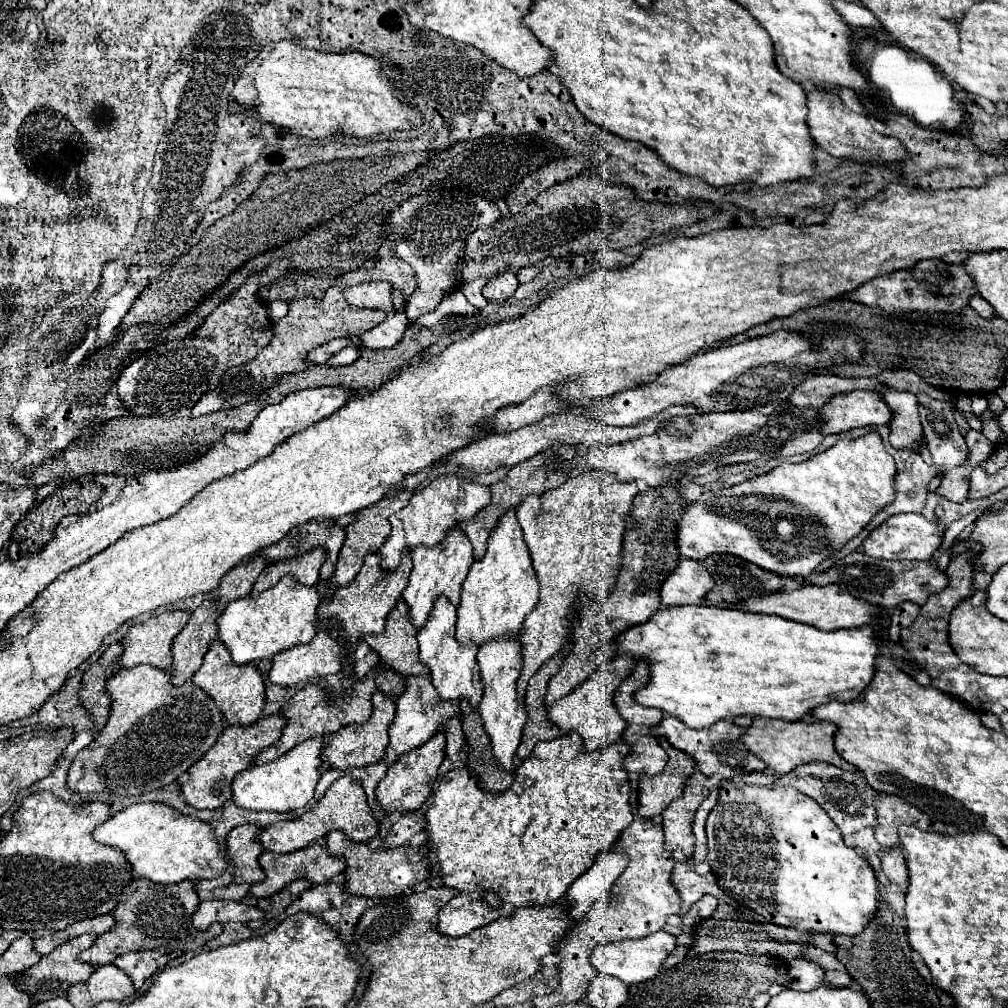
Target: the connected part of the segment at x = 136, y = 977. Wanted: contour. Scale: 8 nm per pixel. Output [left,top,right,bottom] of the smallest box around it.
[114,950,170,990]

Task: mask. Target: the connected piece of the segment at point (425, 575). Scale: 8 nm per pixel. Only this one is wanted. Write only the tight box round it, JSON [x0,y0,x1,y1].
[402,528,474,630]

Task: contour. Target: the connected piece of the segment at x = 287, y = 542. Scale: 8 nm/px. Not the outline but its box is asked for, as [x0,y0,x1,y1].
[258,520,344,580]

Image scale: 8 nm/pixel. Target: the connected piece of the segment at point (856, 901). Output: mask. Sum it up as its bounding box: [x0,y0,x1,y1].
[706,780,878,934]

